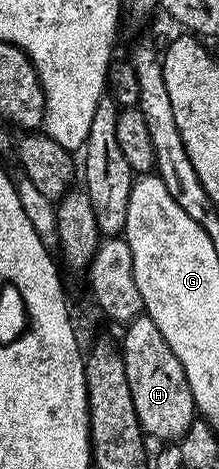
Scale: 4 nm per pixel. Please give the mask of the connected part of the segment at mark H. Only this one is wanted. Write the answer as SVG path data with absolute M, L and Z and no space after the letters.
M139 316L125 330L126 335L120 338L120 349L143 435L159 438L162 444L177 442L196 420L194 397L192 388L188 388L188 376L184 376L184 364L176 360L176 352L168 348L168 340L160 336L160 328L156 328L150 318Z

